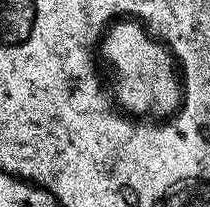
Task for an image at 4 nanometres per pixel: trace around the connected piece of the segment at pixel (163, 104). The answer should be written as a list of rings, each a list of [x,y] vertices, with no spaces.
[[[133,19],[116,20],[102,36],[102,51],[115,75],[113,95],[122,110],[137,117],[153,115],[155,117],[152,118],[163,119],[180,108],[183,87],[175,59],[140,22]]]

